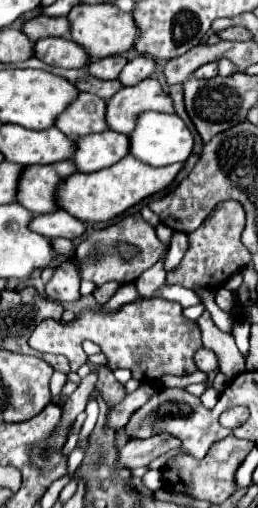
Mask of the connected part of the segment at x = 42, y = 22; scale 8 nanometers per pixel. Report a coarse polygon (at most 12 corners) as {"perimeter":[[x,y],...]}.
{"perimeter":[[35,16],[23,24],[31,42],[47,36],[67,36],[67,18]]}

